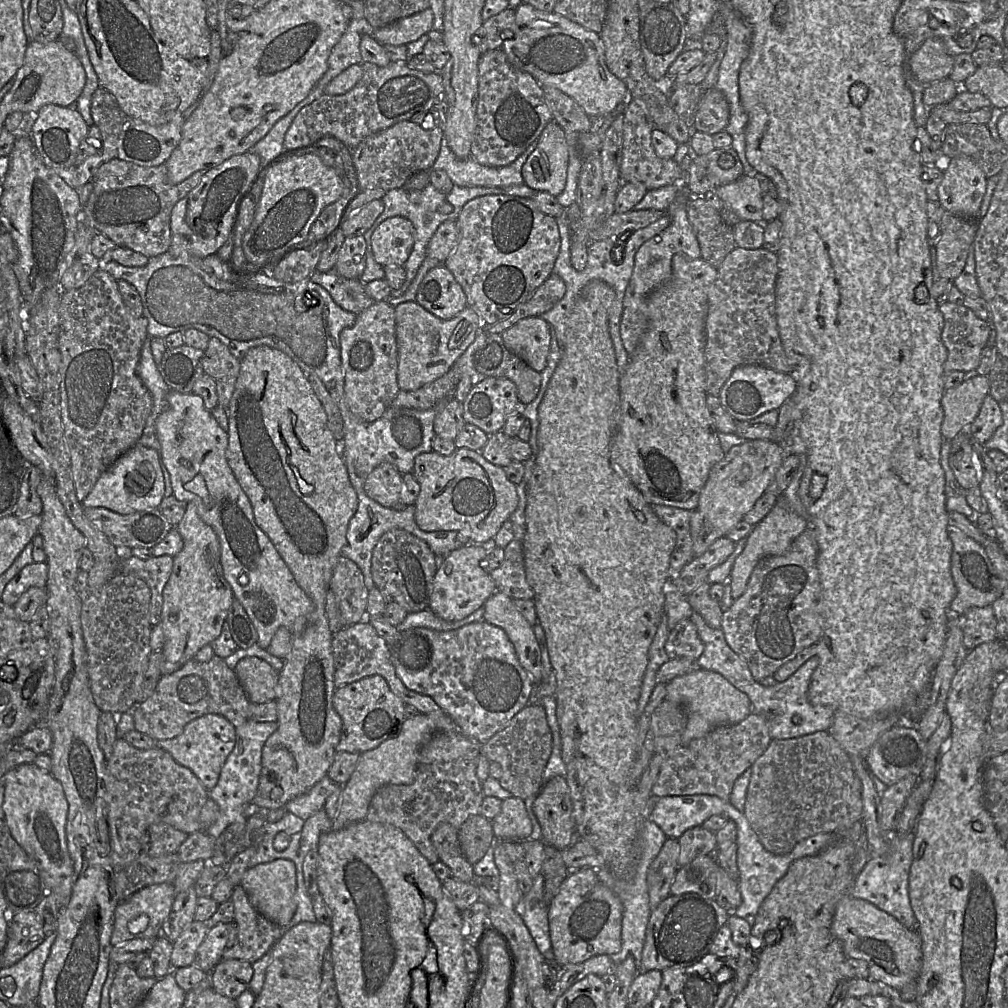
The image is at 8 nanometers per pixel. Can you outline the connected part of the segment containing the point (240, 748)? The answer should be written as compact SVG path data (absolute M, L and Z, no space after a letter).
M247 720L243 725L235 727L235 746L221 768L219 779L214 788L208 791L208 798L219 807L219 819L231 813L247 810L256 795L261 773L262 748L267 738L277 729L276 722L256 722Z

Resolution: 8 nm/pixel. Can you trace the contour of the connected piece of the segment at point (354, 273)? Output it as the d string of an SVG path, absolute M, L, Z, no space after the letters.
M364 236L346 237L338 253L335 271L345 279L360 279L366 265Z

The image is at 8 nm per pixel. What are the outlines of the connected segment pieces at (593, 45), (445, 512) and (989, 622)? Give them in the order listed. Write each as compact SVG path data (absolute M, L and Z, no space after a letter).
M523 2L516 8L513 38L501 47L509 63L527 72L541 86L549 86L571 97L591 119L608 118L629 98L625 83L607 67L600 35L558 15L537 10Z
M457 448L449 456L421 453L415 458L412 475L420 485L414 518L426 532L456 531L481 545L495 537L518 507L516 485L508 480L504 468L487 461L480 451Z
M991 605L972 607L960 617L963 643L968 651L980 644L997 640L997 621Z

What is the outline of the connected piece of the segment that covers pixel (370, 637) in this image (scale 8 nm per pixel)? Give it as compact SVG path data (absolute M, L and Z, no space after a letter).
M367 620L344 627L335 633L332 637L331 650L334 660L334 685L336 689L368 676L380 675L386 680L390 690L395 695L405 704L412 705L418 712L426 714L441 709L430 696L409 690L404 686L391 662L388 644Z

